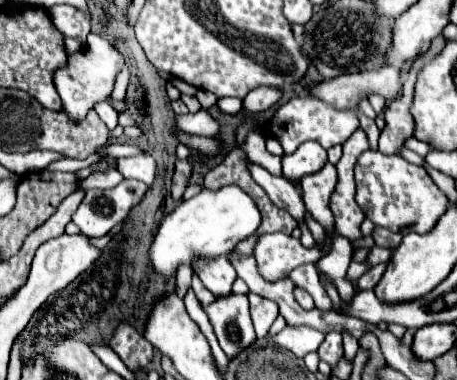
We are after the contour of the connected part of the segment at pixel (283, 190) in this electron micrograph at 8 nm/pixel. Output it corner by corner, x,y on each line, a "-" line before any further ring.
251,165
251,175
253,179
265,189
265,193
269,195
269,199
279,207
289,211
299,223
305,223
305,203
301,197
301,191
297,187
293,187
287,179
283,177
275,177
269,171
265,171
259,165

